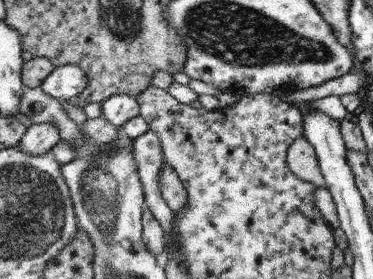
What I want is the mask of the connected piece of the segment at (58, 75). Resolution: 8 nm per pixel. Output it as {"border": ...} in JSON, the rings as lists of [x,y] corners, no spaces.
{"border":[[[74,64],[58,66],[55,71],[43,81],[41,88],[59,102],[72,101],[80,95],[88,85],[86,73]]]}

